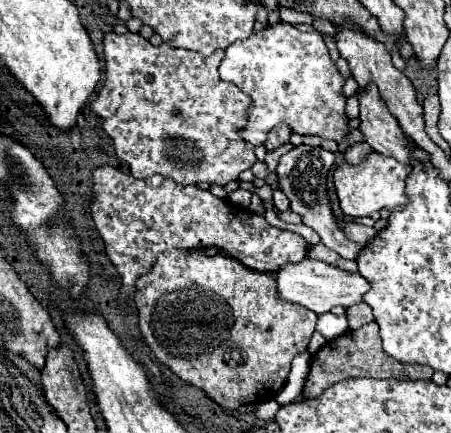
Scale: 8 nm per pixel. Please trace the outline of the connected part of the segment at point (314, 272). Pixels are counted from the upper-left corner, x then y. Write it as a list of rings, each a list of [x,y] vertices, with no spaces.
[[[302,260],[298,264],[286,264],[276,274],[276,282],[278,282],[278,292],[284,300],[302,304],[316,314],[330,312],[334,306],[348,308],[352,304],[360,304],[364,292],[370,288],[368,280],[364,280],[358,272],[354,272],[354,274],[344,272],[340,268],[324,264],[320,260]]]

